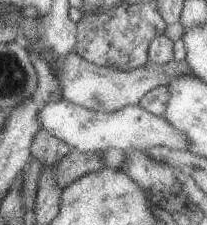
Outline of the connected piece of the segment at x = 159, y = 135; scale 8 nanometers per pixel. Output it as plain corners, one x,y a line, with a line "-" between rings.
62,99
61,102
45,103
39,110
39,118
41,129
45,128
49,134
67,142
79,152
97,153
116,148
126,153
133,149
145,151
153,146
167,146
171,150
190,150
189,139
183,132
173,128
165,117
151,114
139,103
125,106
115,112
95,112

